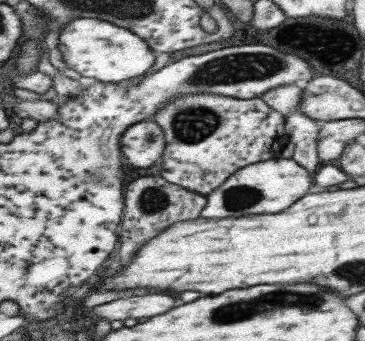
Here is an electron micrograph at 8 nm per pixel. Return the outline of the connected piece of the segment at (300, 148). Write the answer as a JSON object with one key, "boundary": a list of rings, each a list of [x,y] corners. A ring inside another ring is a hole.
{"boundary":[[[297,111],[287,114],[284,121],[284,132],[294,147],[290,158],[310,174],[313,174],[322,164],[316,150],[319,124],[319,121]]]}

